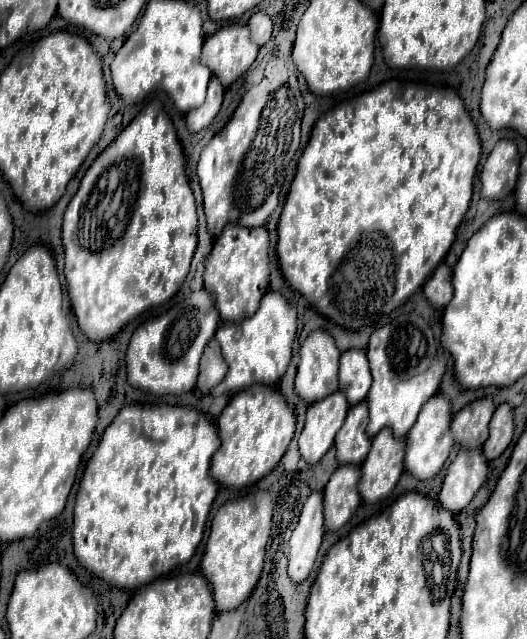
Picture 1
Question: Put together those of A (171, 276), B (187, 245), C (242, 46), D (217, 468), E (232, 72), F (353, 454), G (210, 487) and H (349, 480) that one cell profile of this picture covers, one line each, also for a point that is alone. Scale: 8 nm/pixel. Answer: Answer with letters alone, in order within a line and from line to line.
A B
C E
D
F
G
H

